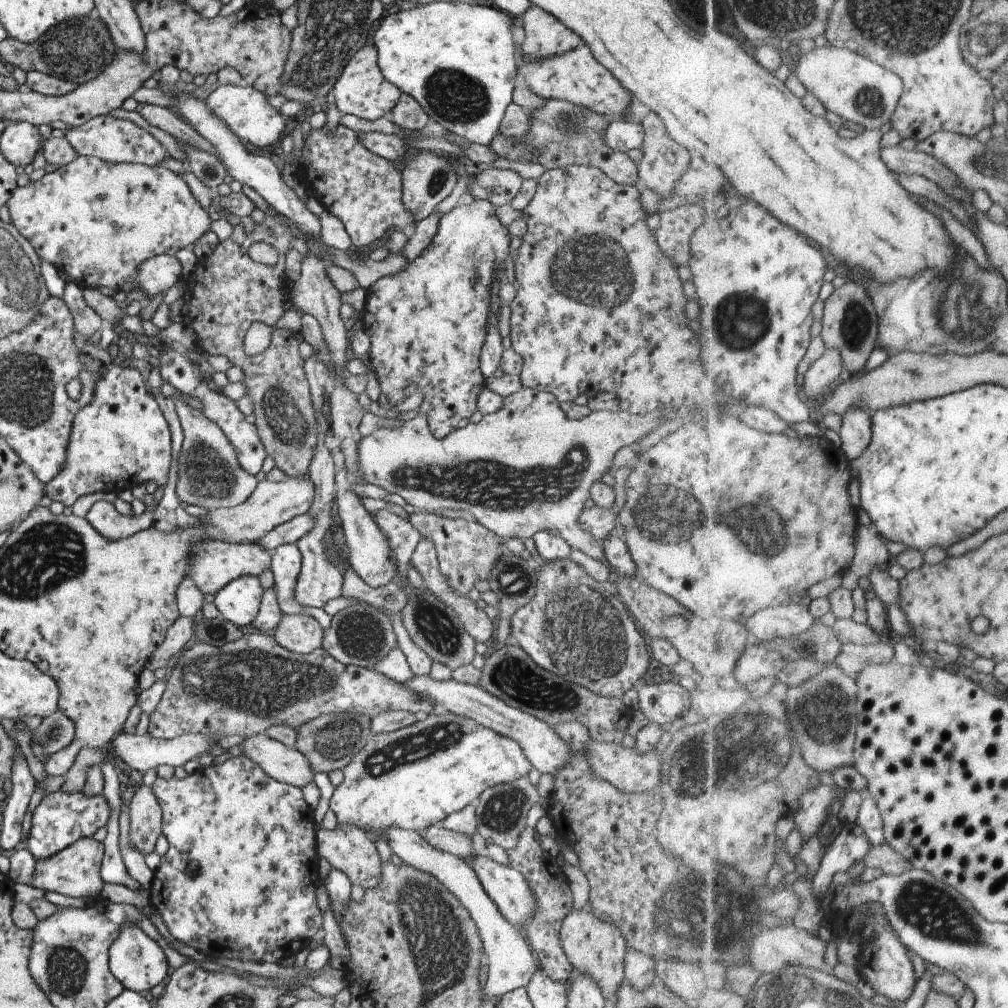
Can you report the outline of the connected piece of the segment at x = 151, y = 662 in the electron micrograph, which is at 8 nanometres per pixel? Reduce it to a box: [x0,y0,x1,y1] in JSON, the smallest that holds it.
[145,618,194,667]

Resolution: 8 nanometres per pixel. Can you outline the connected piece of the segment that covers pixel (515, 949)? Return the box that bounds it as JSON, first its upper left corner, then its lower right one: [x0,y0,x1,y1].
[383,826,538,1003]

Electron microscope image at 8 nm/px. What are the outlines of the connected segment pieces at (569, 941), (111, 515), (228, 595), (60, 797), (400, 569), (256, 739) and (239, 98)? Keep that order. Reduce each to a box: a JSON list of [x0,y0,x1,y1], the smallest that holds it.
[[559,907,626,1002],[85,493,157,540],[210,576,262,626],[27,792,109,862],[372,508,421,578],[239,734,313,789],[205,83,285,148]]

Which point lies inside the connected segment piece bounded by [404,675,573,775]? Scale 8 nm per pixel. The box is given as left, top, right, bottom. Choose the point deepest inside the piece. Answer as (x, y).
(546, 752)

